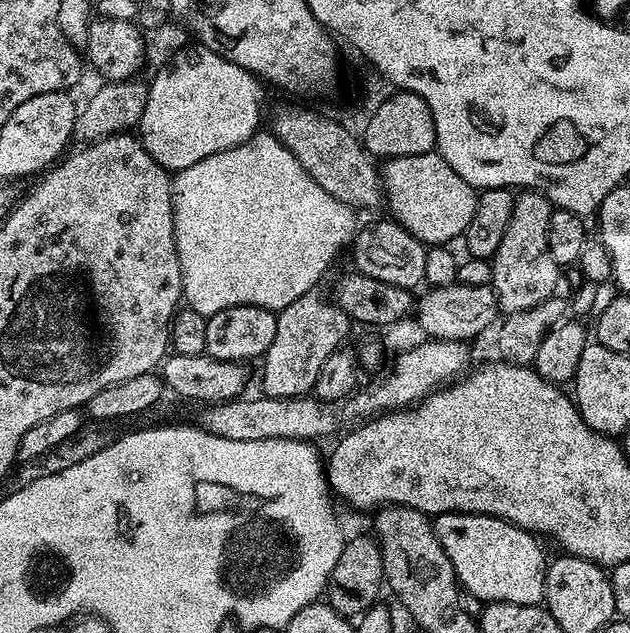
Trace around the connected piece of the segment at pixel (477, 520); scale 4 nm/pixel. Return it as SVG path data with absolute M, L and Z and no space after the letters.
M452 511L433 519L433 528L466 592L486 603L538 606L545 598L547 558L530 532L494 515L465 515Z

